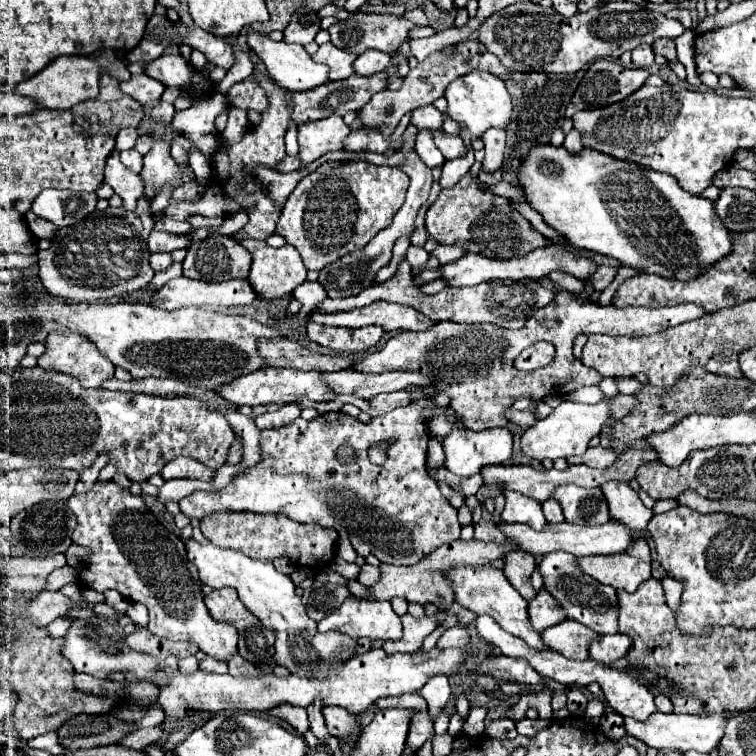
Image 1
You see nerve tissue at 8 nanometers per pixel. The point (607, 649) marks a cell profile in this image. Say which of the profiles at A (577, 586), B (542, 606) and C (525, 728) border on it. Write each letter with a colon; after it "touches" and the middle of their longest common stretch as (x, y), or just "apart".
A: touches (607, 633)
B: apart
C: apart

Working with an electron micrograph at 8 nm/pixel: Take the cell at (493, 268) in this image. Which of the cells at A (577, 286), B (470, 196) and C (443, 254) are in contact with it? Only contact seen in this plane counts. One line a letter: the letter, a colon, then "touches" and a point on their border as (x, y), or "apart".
A: touches (567, 273)
B: touches (504, 258)
C: touches (454, 260)

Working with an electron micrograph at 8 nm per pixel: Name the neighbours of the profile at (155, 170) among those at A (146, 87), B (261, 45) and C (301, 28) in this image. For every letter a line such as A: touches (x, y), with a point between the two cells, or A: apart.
A: apart
B: apart
C: apart

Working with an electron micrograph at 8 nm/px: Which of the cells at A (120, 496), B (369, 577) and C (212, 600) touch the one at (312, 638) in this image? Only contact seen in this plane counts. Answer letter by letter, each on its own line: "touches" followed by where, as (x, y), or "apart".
A: touches (192, 563)
B: apart
C: touches (254, 615)

